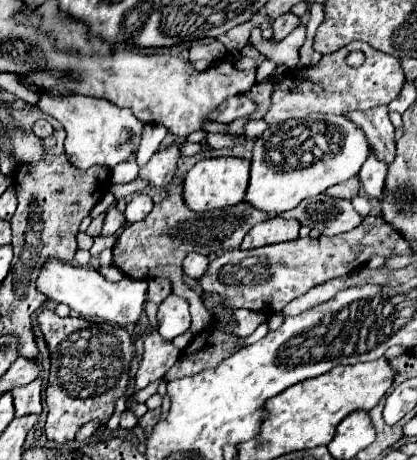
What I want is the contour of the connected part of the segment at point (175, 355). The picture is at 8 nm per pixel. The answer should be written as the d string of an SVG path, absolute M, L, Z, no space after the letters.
M158 332L144 336L144 354L134 382L134 392L146 388L150 382L164 378L172 364L180 357L180 350L172 343L162 340Z

